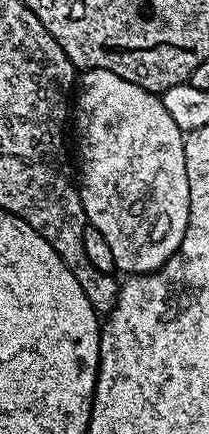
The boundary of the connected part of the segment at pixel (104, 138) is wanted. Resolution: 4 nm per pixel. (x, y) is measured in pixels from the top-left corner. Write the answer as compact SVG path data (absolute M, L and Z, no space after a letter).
M107 69L82 70L79 75L79 90L75 95L75 123L77 119L77 143L81 146L81 179L79 175L79 194L81 204L85 210L87 223L93 226L103 235L107 241L108 248L114 258L114 265L118 272L129 271L130 276L145 275L148 271L158 271L171 256L179 249L179 245L185 236L185 230L189 224L189 202L191 193L189 192L189 182L187 181L187 161L185 160L185 135L171 121L167 109L163 109L163 101L160 94L143 89L139 85L131 85L131 81L123 81L115 73Z

